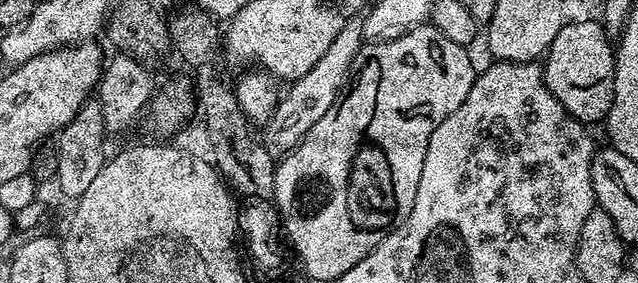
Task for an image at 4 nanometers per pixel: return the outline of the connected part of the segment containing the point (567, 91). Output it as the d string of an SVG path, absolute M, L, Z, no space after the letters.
M593 19L562 23L559 33L555 33L555 41L551 41L549 50L543 56L547 89L555 93L559 105L563 105L563 109L567 109L571 117L586 125L594 125L600 119L602 122L608 116L613 104L617 64L610 32L605 30L604 23Z

